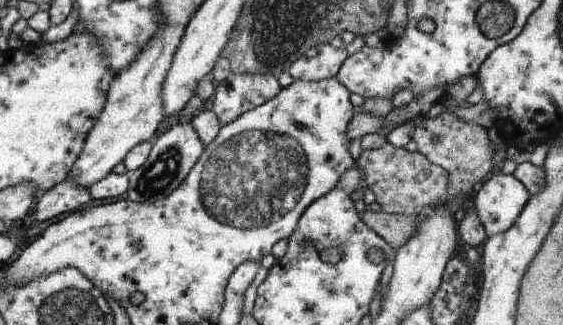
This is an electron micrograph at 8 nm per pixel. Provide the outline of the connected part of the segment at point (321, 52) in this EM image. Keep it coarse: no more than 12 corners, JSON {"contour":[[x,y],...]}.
{"contour":[[318,45],[296,60],[294,80],[337,76],[349,56],[344,47]]}

